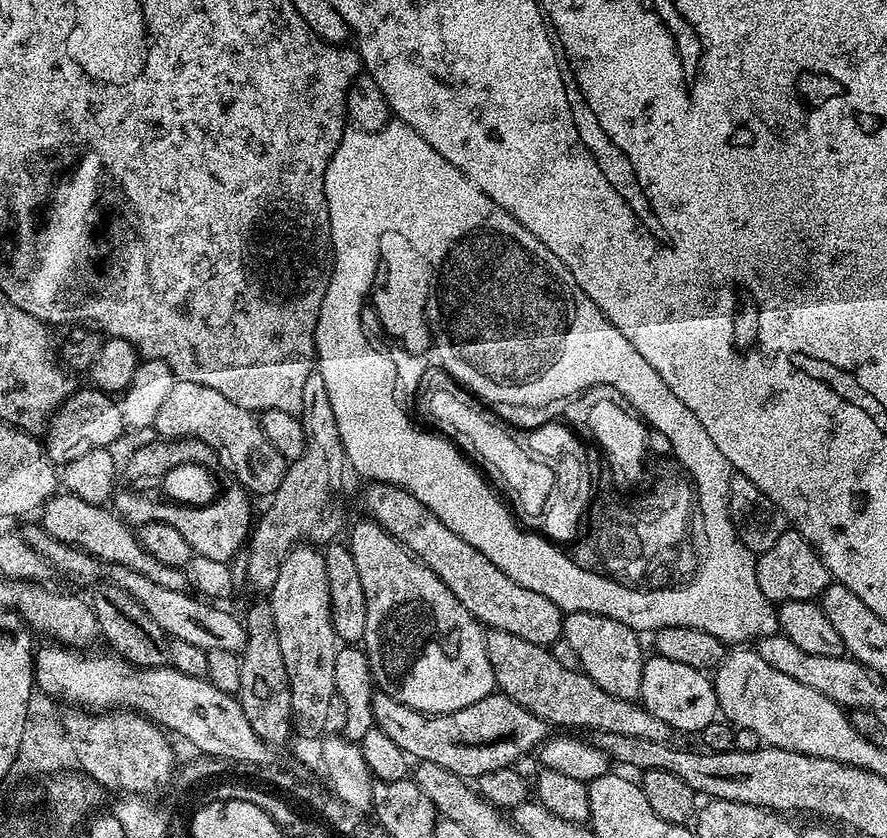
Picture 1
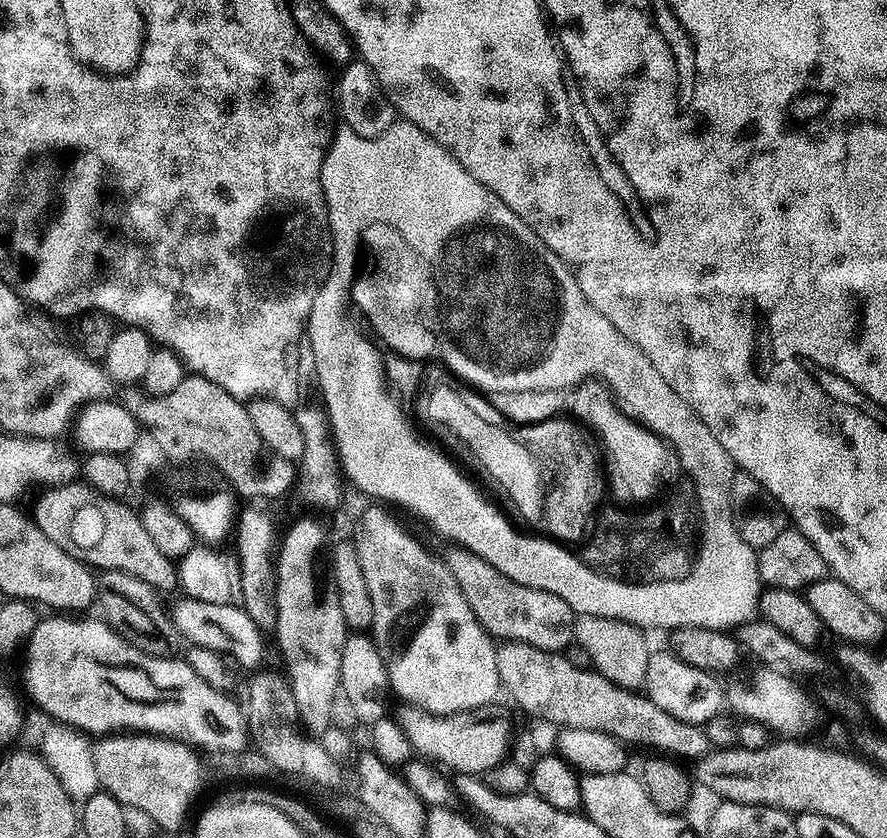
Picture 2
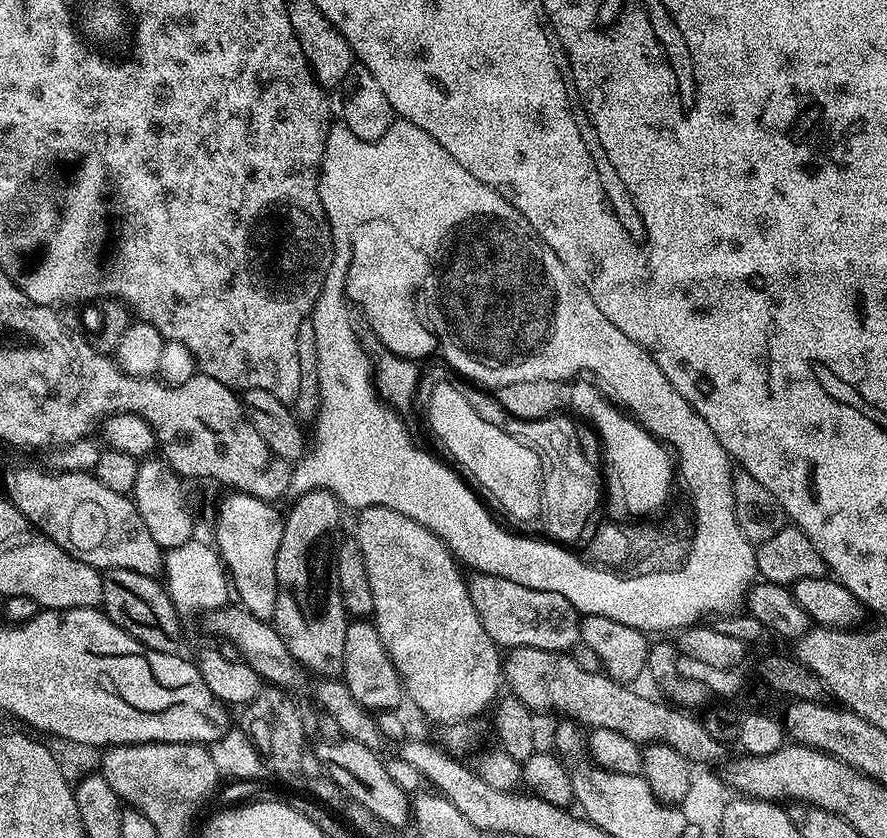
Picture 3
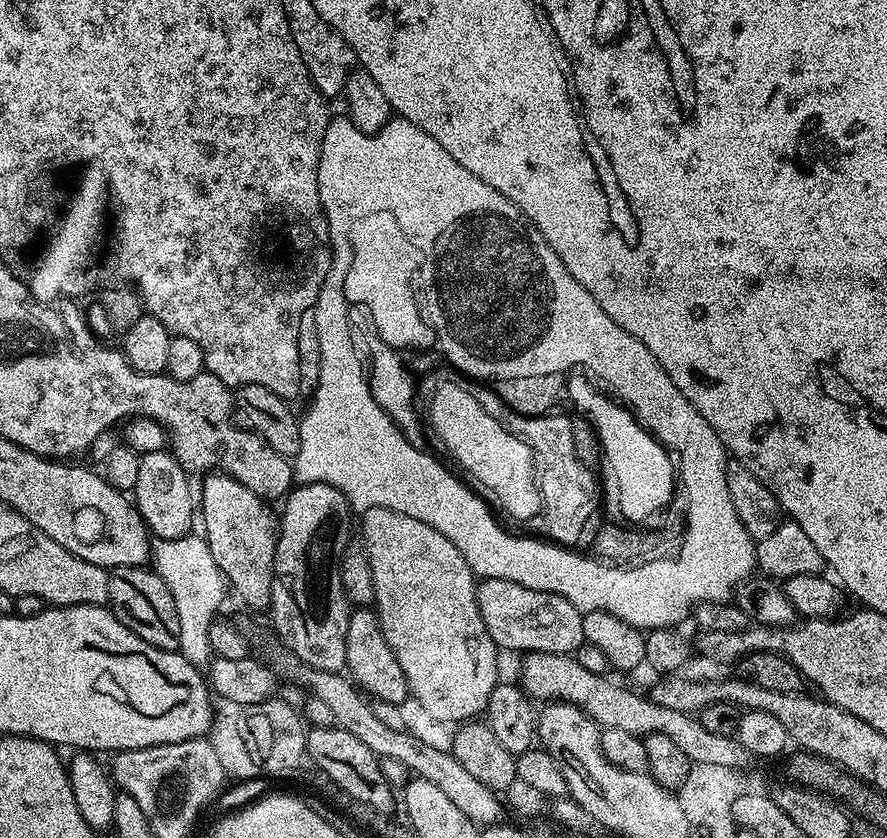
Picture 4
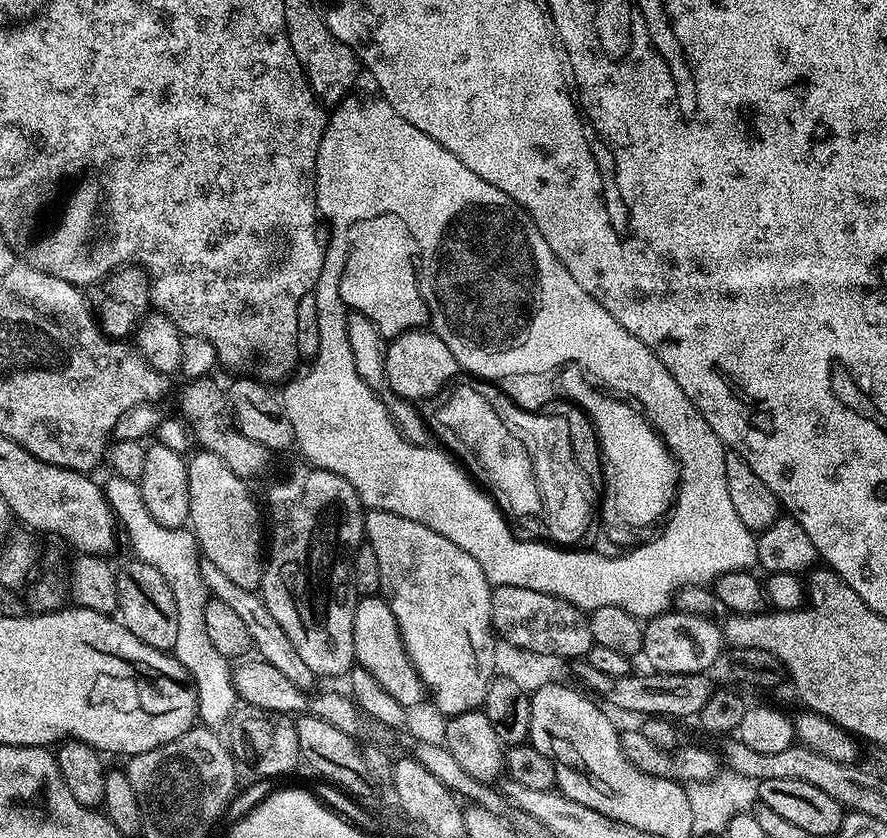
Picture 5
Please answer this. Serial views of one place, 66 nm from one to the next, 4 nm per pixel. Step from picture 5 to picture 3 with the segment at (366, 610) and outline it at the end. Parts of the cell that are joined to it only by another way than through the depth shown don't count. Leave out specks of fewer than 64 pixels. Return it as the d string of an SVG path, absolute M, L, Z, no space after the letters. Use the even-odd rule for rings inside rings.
M356 618L348 625L342 681L361 707L376 714L394 710L406 699L400 676L397 675L396 667L392 665L387 650L382 646L378 630L371 619Z

